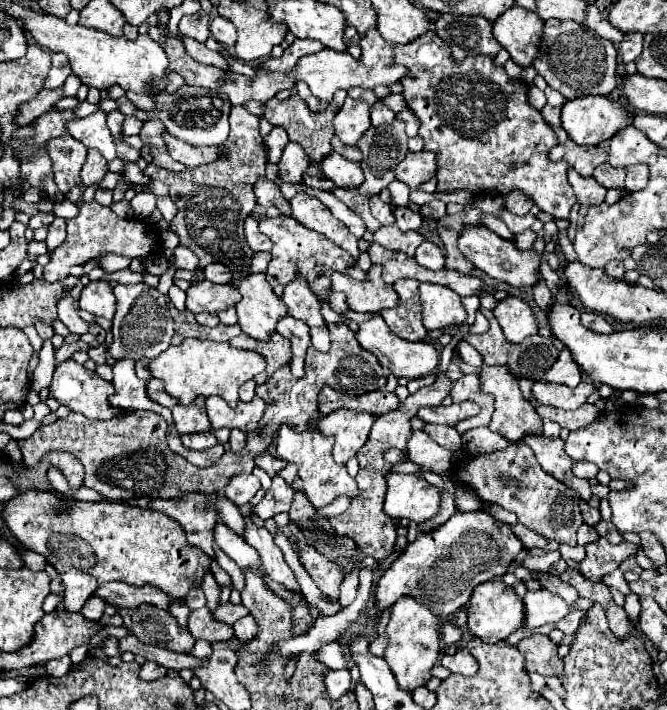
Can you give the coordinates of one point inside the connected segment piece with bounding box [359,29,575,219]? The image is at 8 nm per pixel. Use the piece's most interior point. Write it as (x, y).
(459, 104)

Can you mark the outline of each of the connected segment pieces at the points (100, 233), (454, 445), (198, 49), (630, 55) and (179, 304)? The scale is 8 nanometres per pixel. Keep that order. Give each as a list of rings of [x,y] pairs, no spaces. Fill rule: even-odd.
[[[79,199],[75,203],[79,207],[79,215],[67,221],[67,239],[63,241],[63,245],[59,245],[55,251],[51,251],[51,261],[45,265],[45,273],[43,279],[45,281],[59,281],[65,279],[69,275],[69,267],[73,265],[83,265],[91,259],[95,259],[101,253],[117,253],[117,251],[125,251],[125,253],[117,253],[117,255],[125,255],[125,257],[147,258],[156,249],[157,243],[162,251],[161,241],[159,242],[159,234],[156,227],[137,217],[129,217],[129,219],[121,219],[117,217],[109,207],[99,205],[95,199],[93,201],[83,201]]]
[[[425,425],[425,433],[441,447],[449,451],[461,449],[461,435],[455,427],[439,427],[439,425]]]
[[[185,37],[185,47],[187,47],[187,53],[189,53],[195,61],[199,61],[199,63],[203,63],[203,65],[219,67],[221,71],[229,71],[227,59],[225,59],[221,53],[207,49],[205,43],[199,43],[199,41],[195,41],[195,39]]]
[[[625,33],[625,39],[621,41],[621,47],[619,47],[619,53],[621,53],[621,59],[625,63],[629,61],[635,61],[643,51],[643,35],[641,33]]]
[[[173,284],[173,286],[171,286],[171,288],[169,289],[168,297],[179,311],[185,311],[186,293],[183,290]]]

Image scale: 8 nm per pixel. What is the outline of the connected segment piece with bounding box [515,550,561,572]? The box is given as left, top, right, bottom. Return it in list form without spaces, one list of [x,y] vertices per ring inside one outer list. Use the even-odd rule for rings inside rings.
[[[522,550],[515,558],[515,561],[522,563],[523,566],[528,570],[548,572],[553,563],[558,561],[559,559],[561,559],[559,551],[552,551],[538,557],[529,555],[523,560]]]

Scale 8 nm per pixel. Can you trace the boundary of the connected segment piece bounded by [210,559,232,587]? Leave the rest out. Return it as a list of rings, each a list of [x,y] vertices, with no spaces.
[[[215,559],[211,560],[211,567],[210,567],[211,572],[213,573],[215,580],[218,581],[217,583],[220,586],[232,586],[232,580],[229,574],[223,570],[218,563],[216,562]]]

